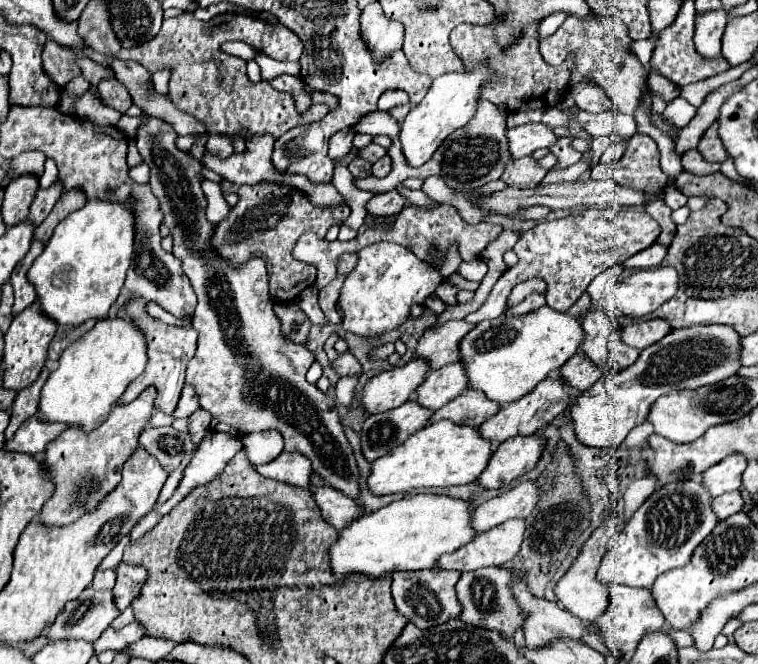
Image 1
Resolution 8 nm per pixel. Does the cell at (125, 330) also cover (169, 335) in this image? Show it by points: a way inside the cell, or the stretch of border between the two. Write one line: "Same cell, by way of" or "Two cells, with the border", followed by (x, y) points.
Two cells, with the border (116, 405), (120, 396), (126, 391), (126, 388), (144, 372), (147, 364), (144, 333), (133, 323), (132, 319), (125, 317)

